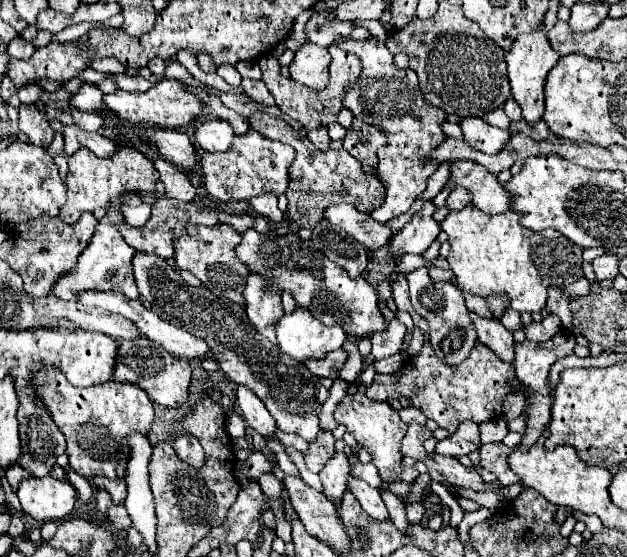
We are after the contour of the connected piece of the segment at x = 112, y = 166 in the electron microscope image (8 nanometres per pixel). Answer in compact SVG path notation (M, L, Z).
M124 147L124 151L116 151L112 159L100 159L92 155L92 151L80 149L72 157L68 157L68 169L70 169L68 179L66 179L68 201L62 205L58 213L58 217L68 225L74 225L82 213L94 211L98 207L108 207L112 201L128 193L140 195L140 199L150 205L156 201L158 175L156 175L154 163L146 155L142 155L138 149Z

